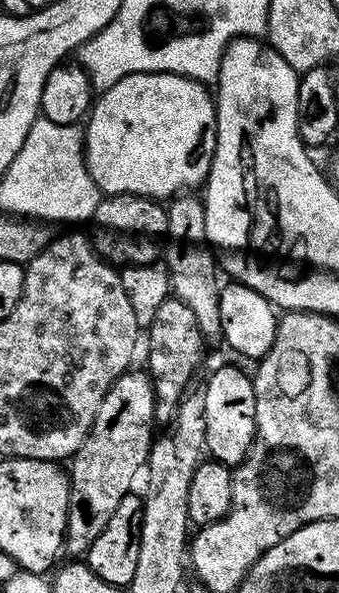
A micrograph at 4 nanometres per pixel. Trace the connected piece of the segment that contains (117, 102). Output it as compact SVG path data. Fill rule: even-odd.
M143 71L122 77L118 85L99 92L83 128L85 167L105 196L144 195L167 201L181 193L203 188L216 152L216 101L213 92L196 79L165 71Z

